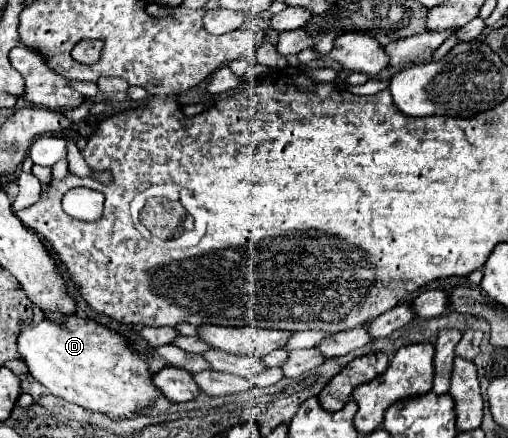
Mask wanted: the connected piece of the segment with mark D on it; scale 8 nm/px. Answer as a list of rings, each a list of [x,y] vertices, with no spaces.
[[[77,315],[63,317],[63,321],[63,325],[55,325],[49,319],[25,323],[17,339],[29,373],[53,395],[87,411],[103,413],[113,421],[133,419],[163,395],[153,383],[153,373],[145,357],[141,357],[123,335]]]

